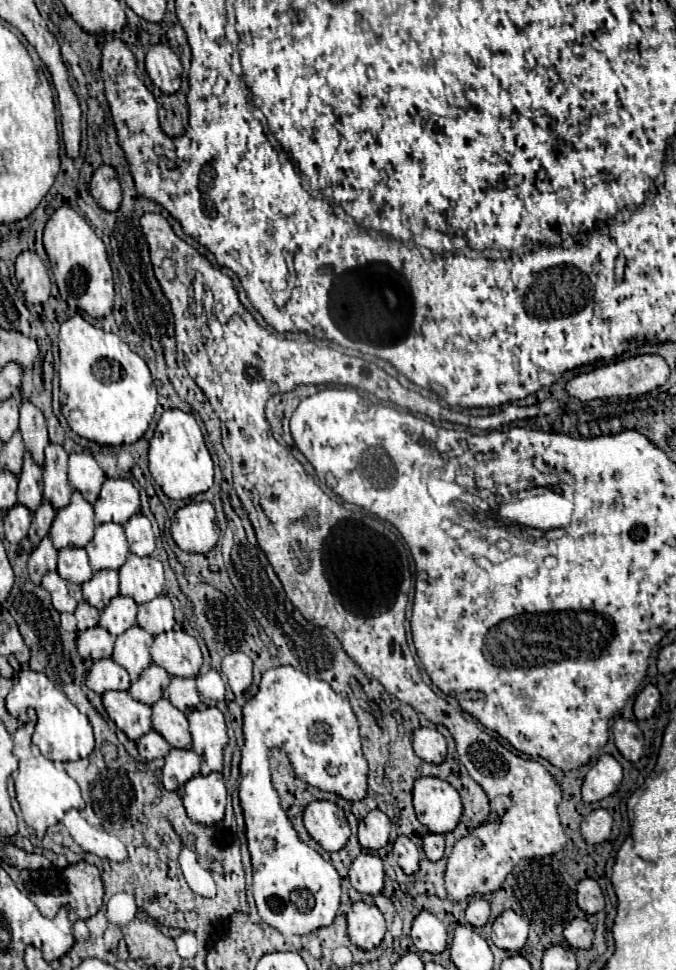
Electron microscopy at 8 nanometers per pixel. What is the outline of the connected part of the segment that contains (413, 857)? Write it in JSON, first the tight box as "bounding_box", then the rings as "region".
{"bounding_box":[392,835,420,875],"region":[[[400,835],[400,837],[394,841],[392,853],[394,853],[396,863],[400,865],[400,869],[402,869],[406,875],[412,875],[412,873],[418,871],[418,863],[420,863],[420,859],[418,859],[418,849],[416,849],[416,845],[414,845],[408,837]]]}

